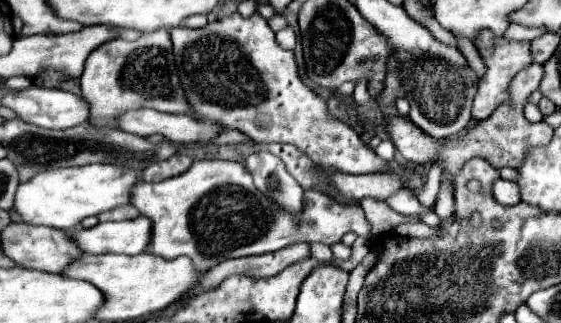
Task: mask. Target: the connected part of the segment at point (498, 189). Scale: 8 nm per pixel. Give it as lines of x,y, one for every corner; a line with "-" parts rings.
496,180
492,186
492,194
494,194
494,200
502,206
514,206
520,202
520,192
514,182

